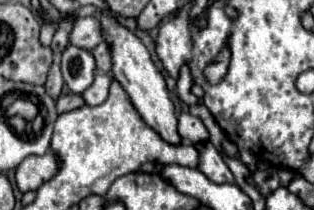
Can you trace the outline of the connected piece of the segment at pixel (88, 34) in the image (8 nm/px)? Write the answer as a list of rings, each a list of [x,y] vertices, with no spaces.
[[[79,18],[71,32],[69,32],[69,44],[81,48],[81,50],[93,50],[101,42],[101,32],[99,32],[99,22],[97,18]]]

